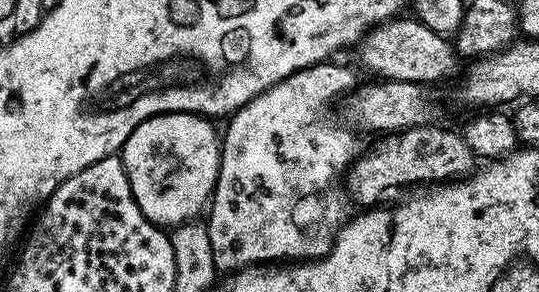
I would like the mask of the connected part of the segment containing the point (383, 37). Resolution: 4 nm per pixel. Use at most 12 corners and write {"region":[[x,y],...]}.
{"region":[[414,17],[371,28],[358,66],[432,85],[461,64],[452,40]]}

